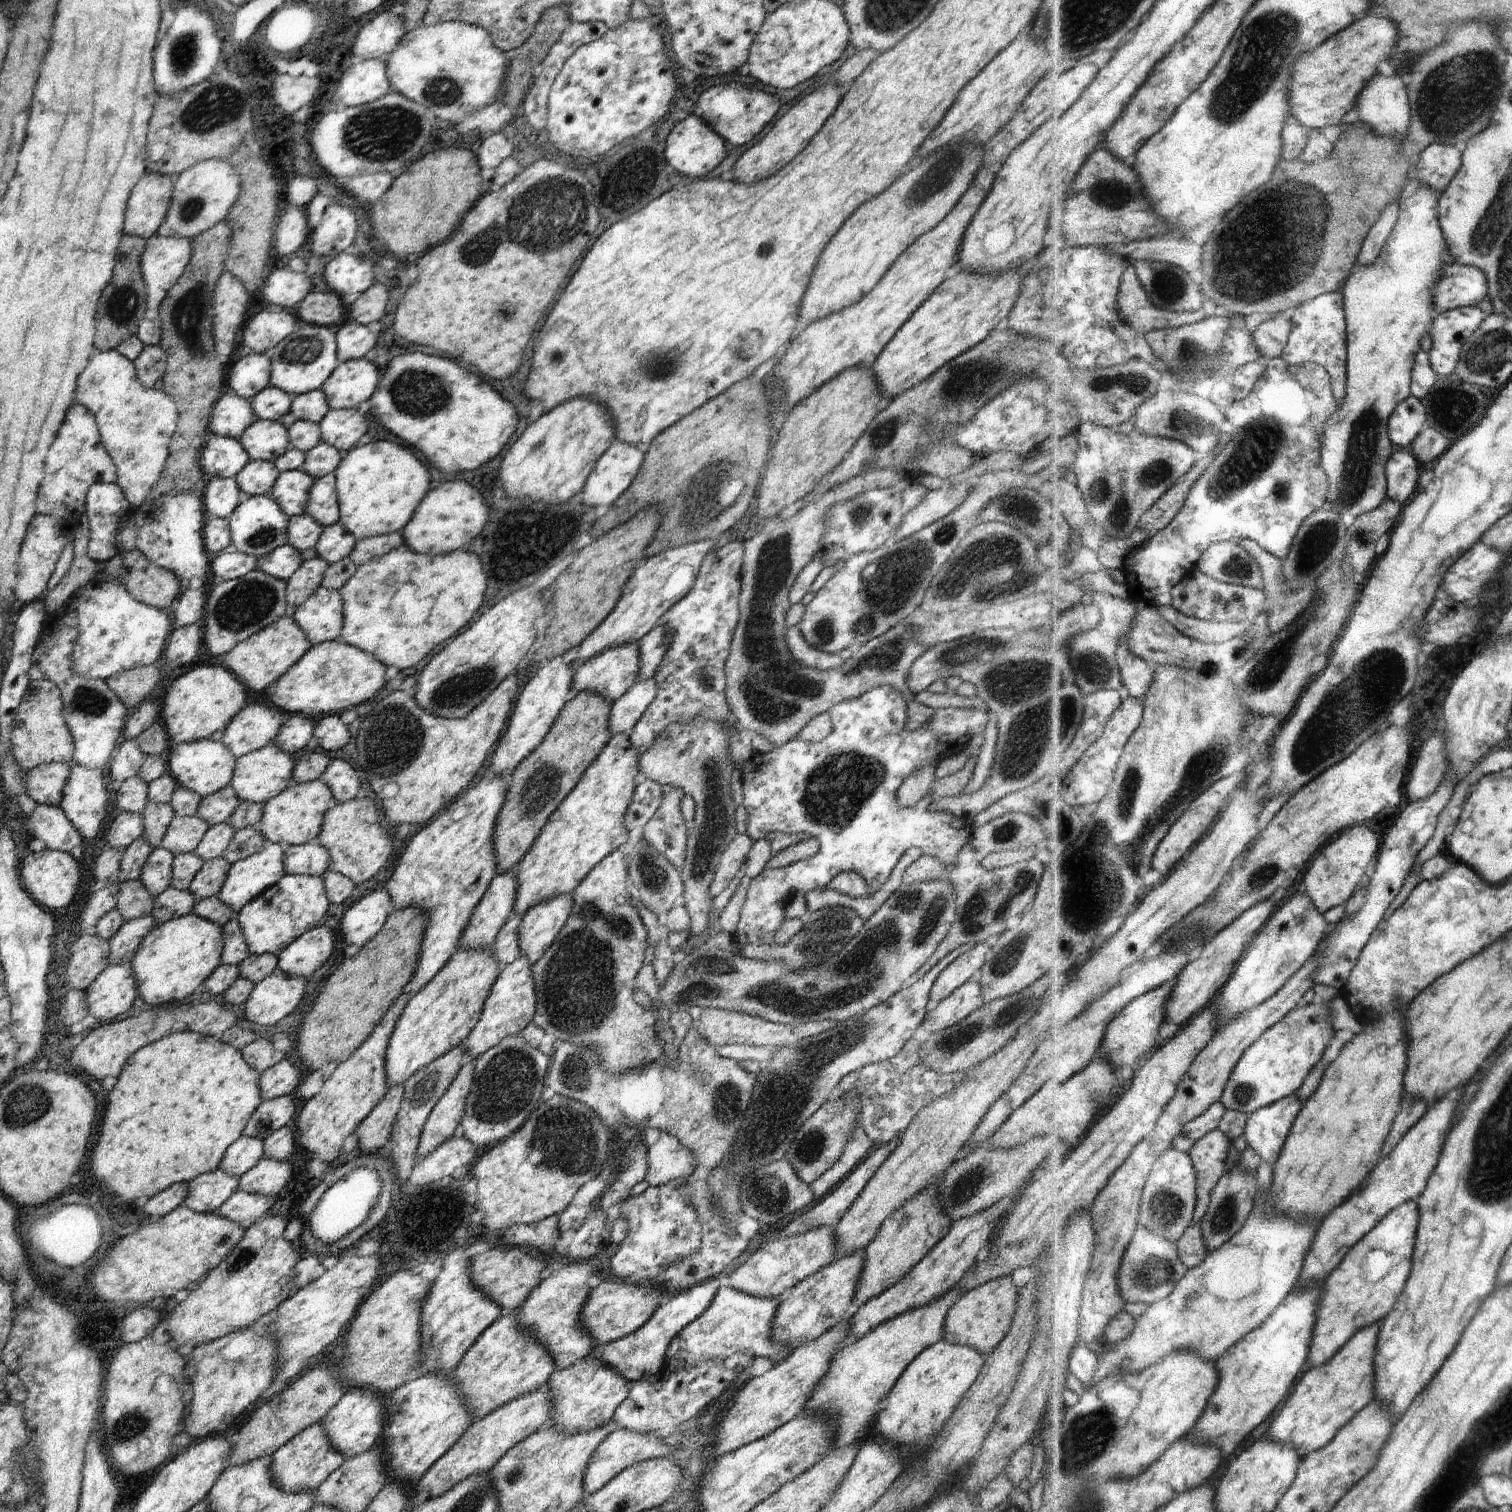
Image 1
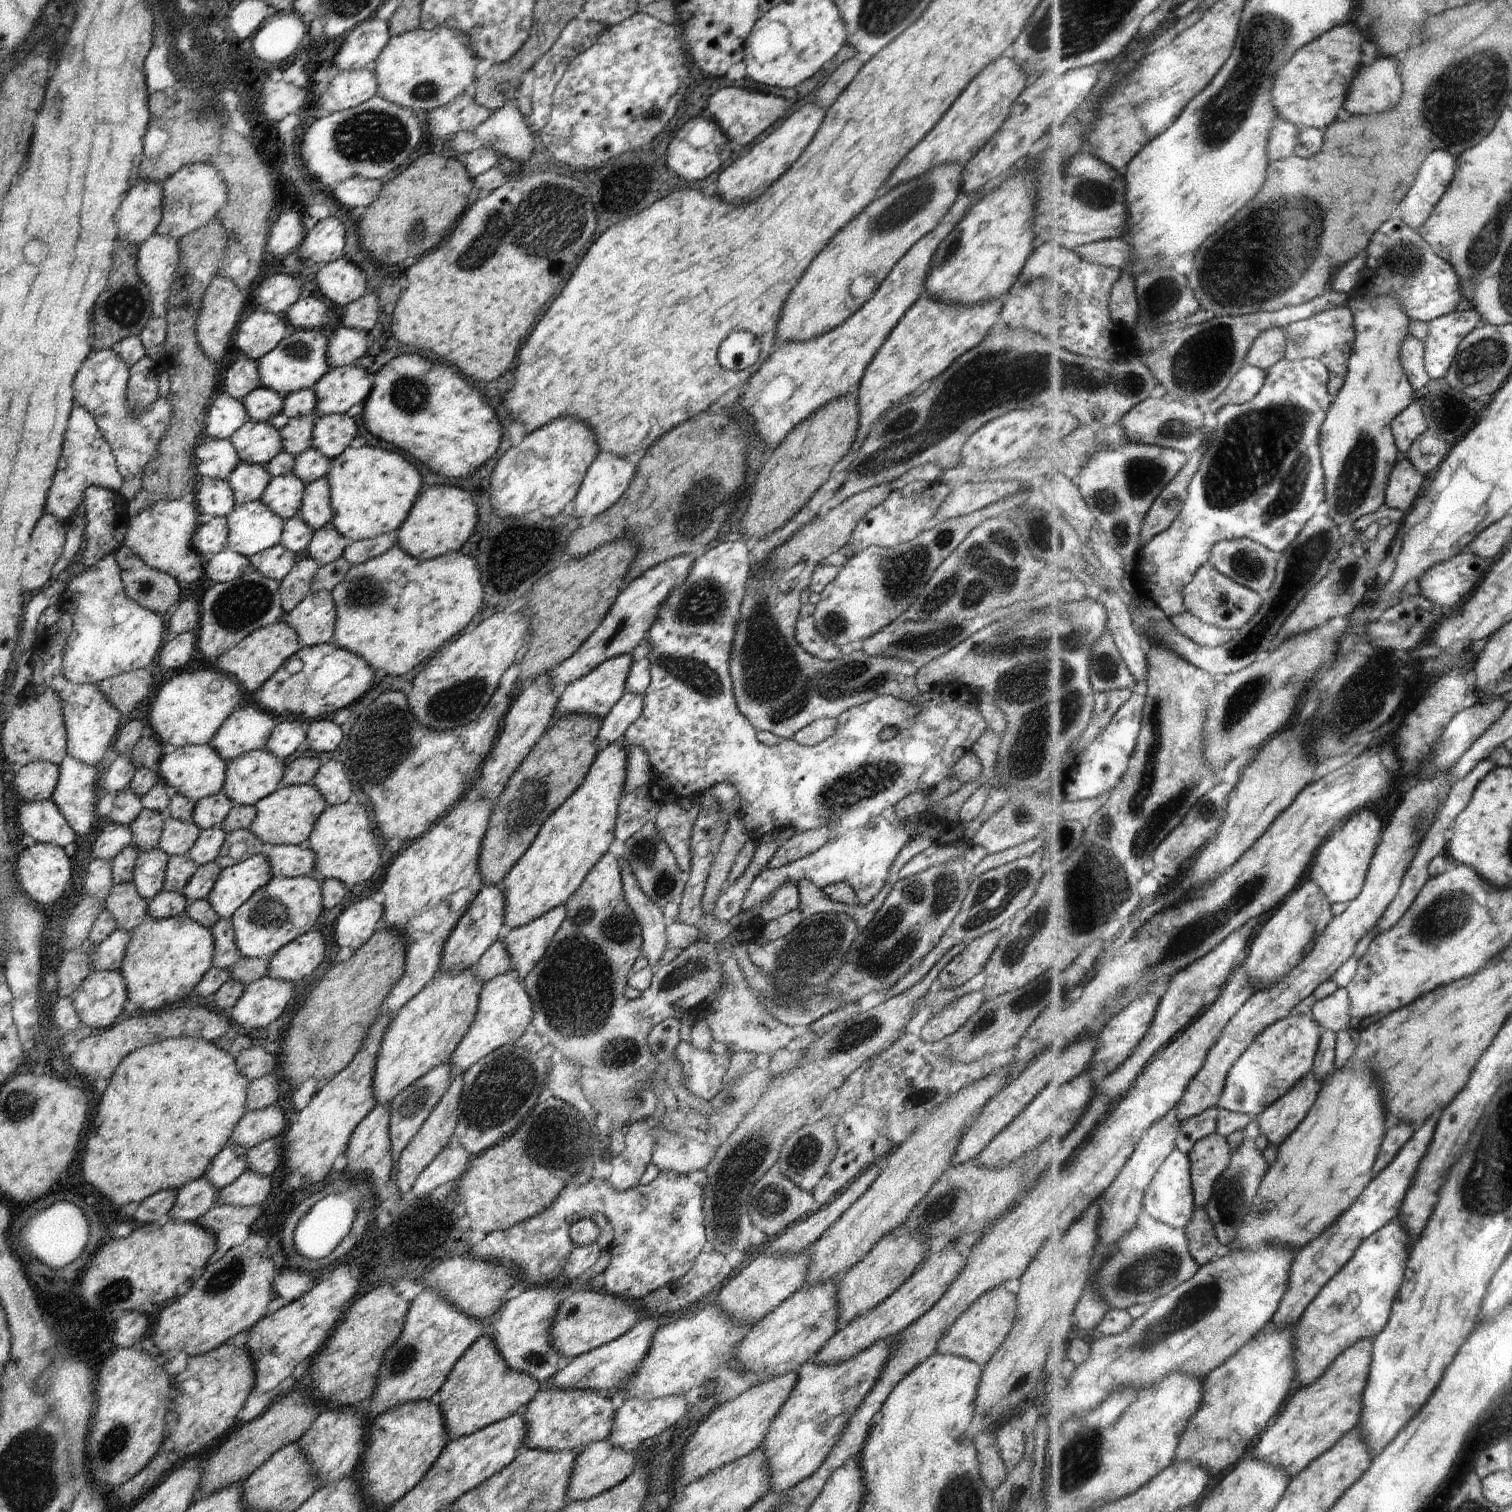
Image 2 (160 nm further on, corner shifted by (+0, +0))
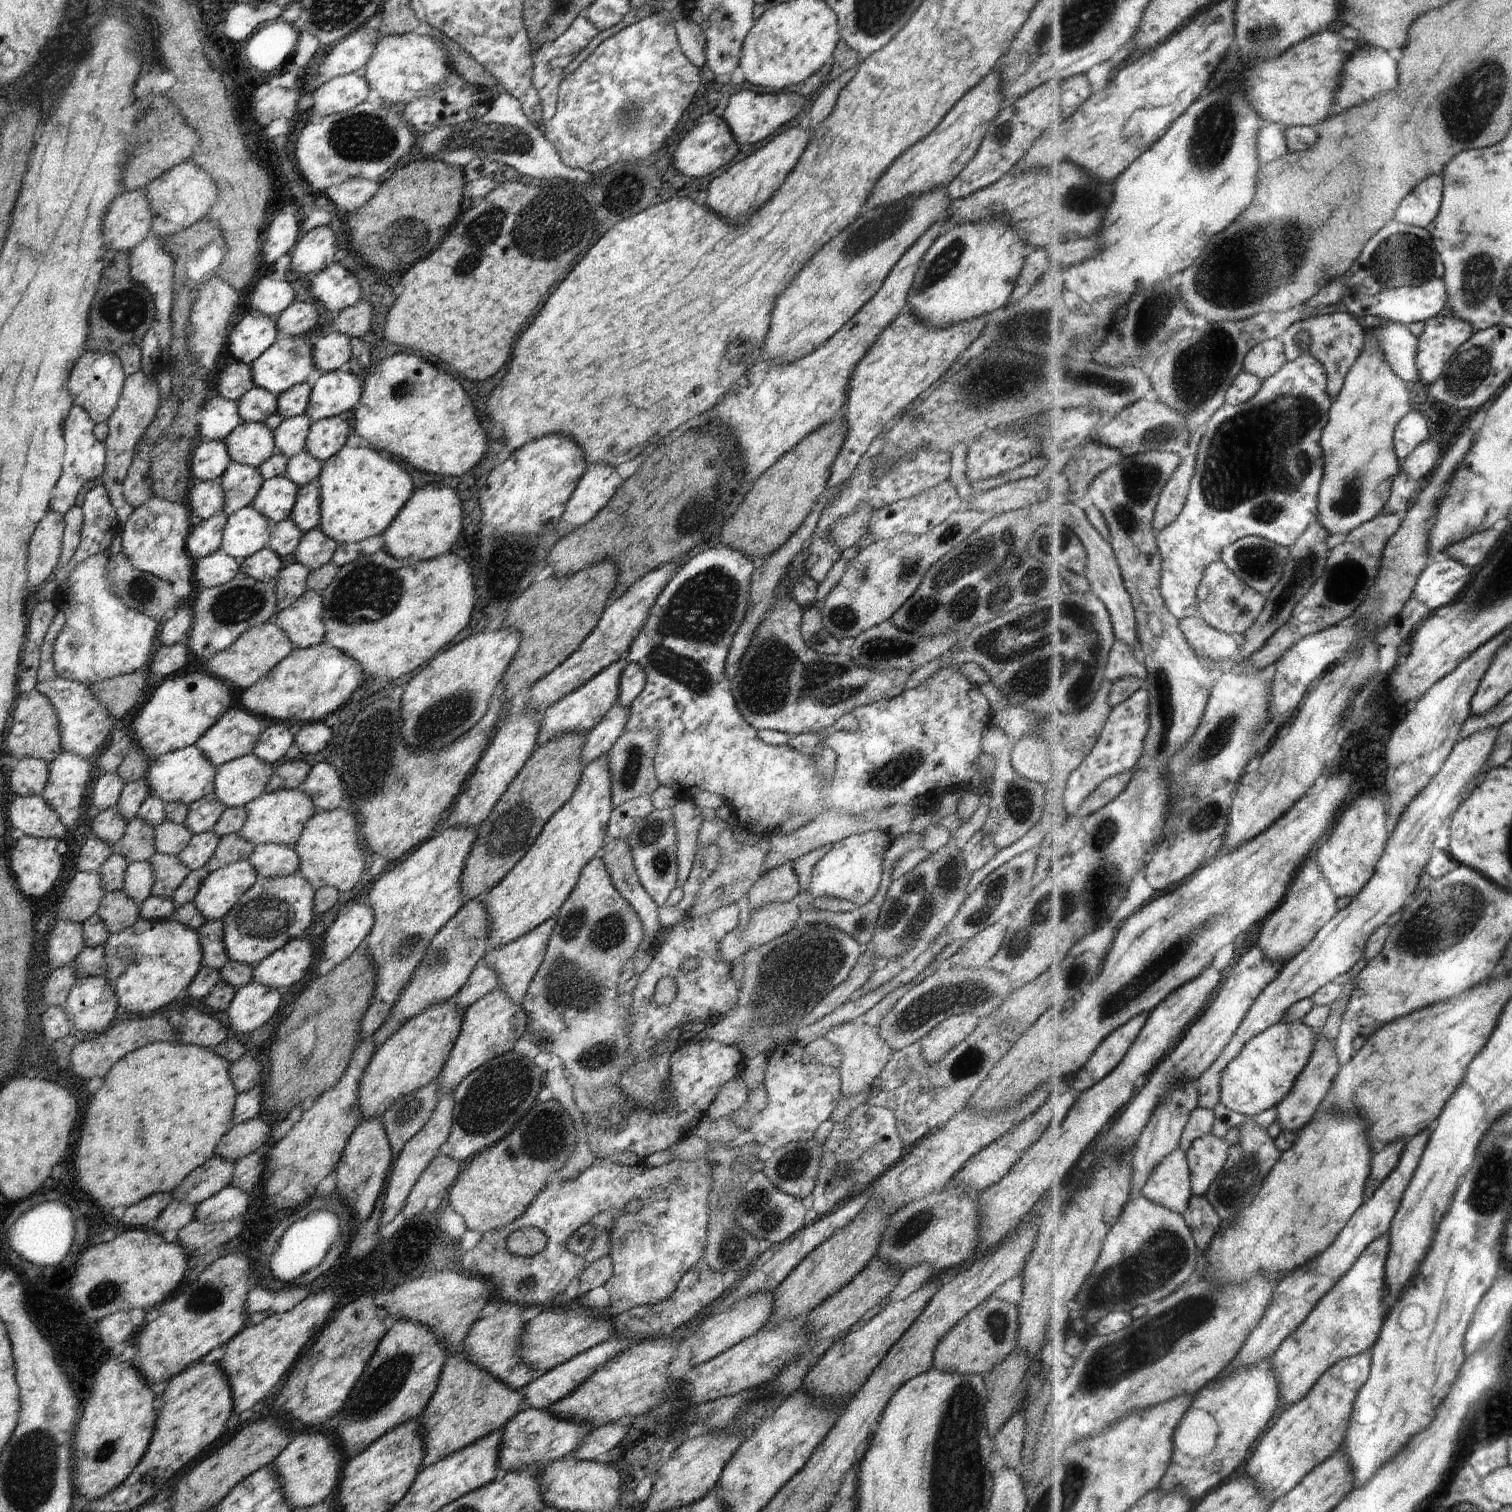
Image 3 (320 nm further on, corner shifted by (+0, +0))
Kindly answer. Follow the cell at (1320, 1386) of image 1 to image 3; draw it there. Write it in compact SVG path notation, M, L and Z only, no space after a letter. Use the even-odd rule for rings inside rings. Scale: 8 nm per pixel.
M1372 1349L1342 1360L1328 1370L1307 1399L1279 1412L1273 1426L1243 1469L1264 1484L1268 1492L1272 1492L1274 1503L1295 1491L1320 1464L1345 1447L1360 1392L1371 1380L1372 1364Z

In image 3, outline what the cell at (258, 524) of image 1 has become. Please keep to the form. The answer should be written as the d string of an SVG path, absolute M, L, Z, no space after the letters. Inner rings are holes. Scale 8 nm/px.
M251 505L227 518L221 551L238 560L246 560L266 549L273 523Z

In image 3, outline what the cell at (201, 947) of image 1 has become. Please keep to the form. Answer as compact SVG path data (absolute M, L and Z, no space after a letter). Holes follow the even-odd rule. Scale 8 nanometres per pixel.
M140 917L134 926L126 928L123 932L110 933L104 945L104 951L106 952L105 978L108 978L110 986L114 988L114 994L118 996L118 1005L134 1014L148 1015L152 1011L155 1012L155 1010L168 1006L178 996L181 996L180 993L185 995L190 982L200 972L203 960L198 932L171 919L160 921L145 920Z

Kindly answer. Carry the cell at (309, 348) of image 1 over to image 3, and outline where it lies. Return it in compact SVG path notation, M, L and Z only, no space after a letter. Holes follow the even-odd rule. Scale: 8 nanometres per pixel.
M294 336L285 340L277 340L254 363L252 363L252 380L256 386L268 390L278 397L282 392L290 390L292 386L312 382L319 373L312 357L313 341L309 336Z

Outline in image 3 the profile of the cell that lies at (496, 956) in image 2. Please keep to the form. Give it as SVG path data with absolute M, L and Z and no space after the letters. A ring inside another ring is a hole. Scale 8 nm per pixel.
M480 962L475 968L467 985L452 998L452 1004L456 1004L462 1010L468 1009L476 1000L484 998L488 992L499 987L498 974L494 968L489 968L484 962Z

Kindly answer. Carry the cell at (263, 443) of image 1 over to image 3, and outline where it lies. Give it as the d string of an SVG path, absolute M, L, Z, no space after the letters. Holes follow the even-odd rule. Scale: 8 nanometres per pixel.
M242 421L223 442L232 461L259 468L277 453L273 431L264 423Z

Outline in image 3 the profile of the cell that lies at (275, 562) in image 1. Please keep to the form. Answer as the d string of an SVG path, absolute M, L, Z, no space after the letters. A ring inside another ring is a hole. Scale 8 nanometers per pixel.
M266 548L256 552L246 560L240 561L240 573L253 580L268 583L278 577L282 570L282 560L276 552Z

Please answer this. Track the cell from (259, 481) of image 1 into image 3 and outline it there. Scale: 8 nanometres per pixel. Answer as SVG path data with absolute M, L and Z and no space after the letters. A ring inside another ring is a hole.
M235 461L230 462L224 475L219 479L224 488L224 512L231 516L234 512L251 505L256 494L260 492L264 478L258 468L242 465Z

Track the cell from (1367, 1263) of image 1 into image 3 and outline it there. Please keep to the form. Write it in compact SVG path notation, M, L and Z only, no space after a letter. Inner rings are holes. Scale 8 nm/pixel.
M1387 1235L1360 1256L1360 1261L1348 1275L1336 1284L1308 1321L1294 1332L1274 1356L1276 1376L1280 1378L1283 1408L1292 1407L1311 1395L1330 1368L1342 1360L1367 1352L1379 1343L1391 1307L1388 1305L1387 1266L1392 1253L1391 1236Z

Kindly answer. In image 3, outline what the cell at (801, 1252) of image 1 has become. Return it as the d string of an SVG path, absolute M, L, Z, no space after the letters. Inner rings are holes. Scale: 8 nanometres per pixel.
M774 1291L772 1292L756 1292L740 1302L736 1302L732 1308L724 1308L724 1312L715 1314L708 1318L702 1326L700 1326L700 1348L696 1348L694 1352L694 1358L692 1358L692 1364L700 1364L700 1362L708 1362L719 1356L722 1352L726 1352L736 1346L738 1342L746 1340L750 1336L754 1336L760 1328L763 1328L768 1323L768 1318L772 1316L772 1310L774 1310Z

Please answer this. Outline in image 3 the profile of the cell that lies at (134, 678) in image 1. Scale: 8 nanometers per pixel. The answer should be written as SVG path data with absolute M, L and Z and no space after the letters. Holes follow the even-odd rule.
M138 670L133 674L119 675L96 684L92 684L90 692L96 700L108 710L114 720L124 718L137 703L142 702L146 690L149 671Z

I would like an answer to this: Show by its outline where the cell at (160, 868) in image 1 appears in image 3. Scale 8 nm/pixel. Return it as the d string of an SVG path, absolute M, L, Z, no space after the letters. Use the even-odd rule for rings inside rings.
M149 861L130 863L126 868L123 892L126 892L136 905L140 906L152 895L152 886L154 886L152 864Z

